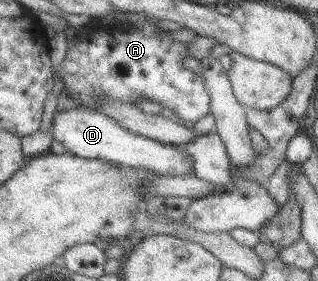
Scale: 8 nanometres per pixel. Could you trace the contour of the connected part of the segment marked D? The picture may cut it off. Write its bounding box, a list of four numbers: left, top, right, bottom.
[53,106,195,175]

